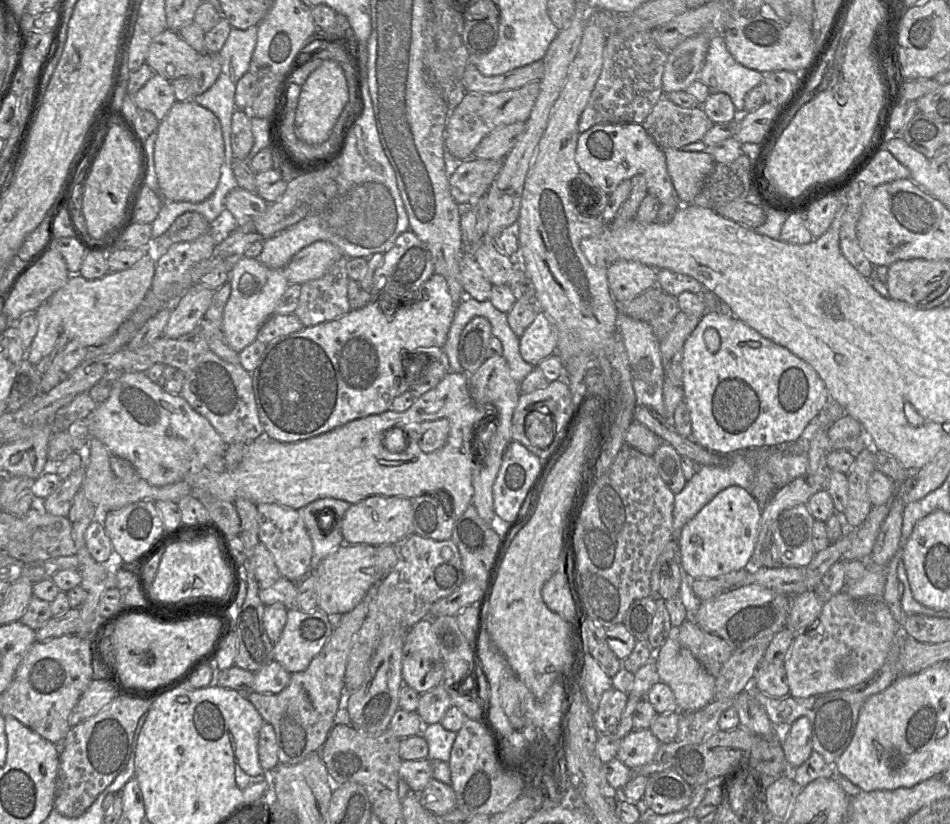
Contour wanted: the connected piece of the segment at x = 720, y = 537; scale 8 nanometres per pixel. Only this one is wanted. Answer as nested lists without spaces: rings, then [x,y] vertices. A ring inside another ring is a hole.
[[[729,486],[708,502],[681,530],[682,565],[694,579],[713,578],[745,568],[754,552],[762,508],[740,486]]]

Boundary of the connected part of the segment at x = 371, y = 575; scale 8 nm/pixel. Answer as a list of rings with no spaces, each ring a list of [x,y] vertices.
[[[344,543],[324,558],[311,572],[316,578],[316,591],[318,597],[318,609],[331,614],[345,614],[354,609],[364,598],[369,589],[379,583],[396,565],[398,560],[397,545],[370,545]]]

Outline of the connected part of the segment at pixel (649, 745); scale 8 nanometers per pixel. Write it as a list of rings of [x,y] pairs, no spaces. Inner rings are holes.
[[[650,729],[633,730],[621,739],[616,758],[630,769],[650,763],[661,742]]]

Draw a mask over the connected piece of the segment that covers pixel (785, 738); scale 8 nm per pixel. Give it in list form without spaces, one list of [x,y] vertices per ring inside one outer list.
[[[806,716],[794,721],[789,732],[780,735],[780,743],[790,770],[801,766],[812,753],[812,730]]]

